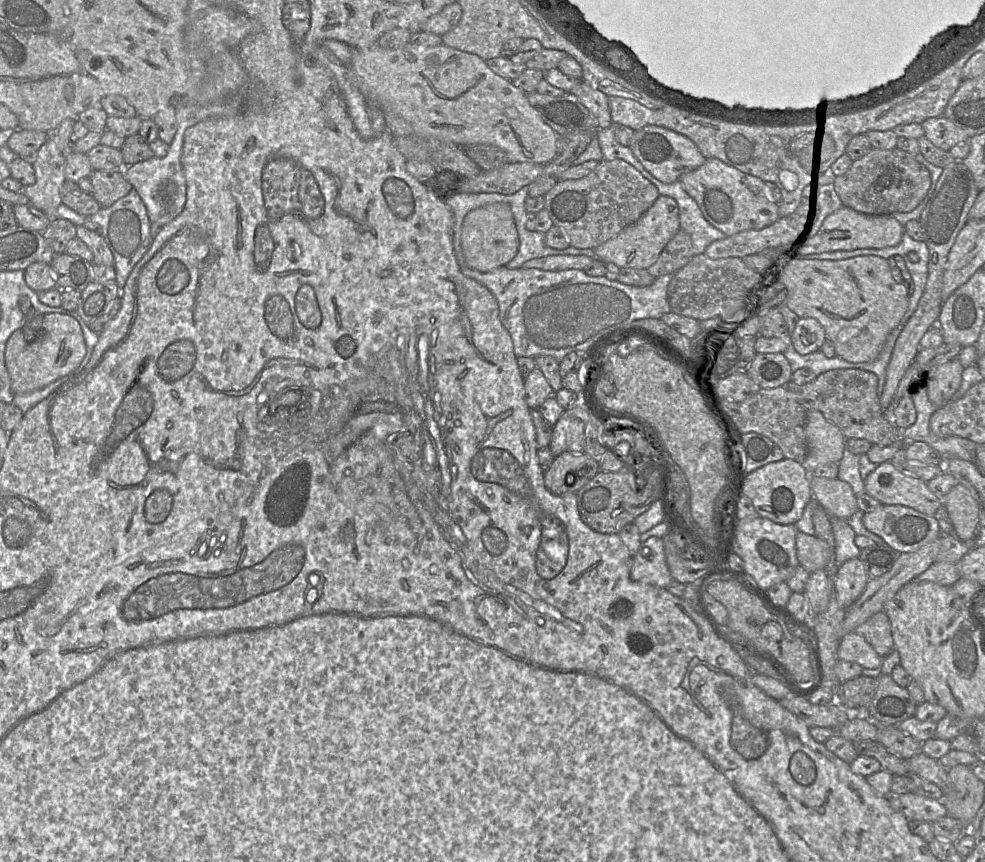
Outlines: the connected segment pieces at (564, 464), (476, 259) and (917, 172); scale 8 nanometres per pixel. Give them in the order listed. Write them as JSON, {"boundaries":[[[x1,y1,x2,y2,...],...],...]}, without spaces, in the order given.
{"boundaries":[[[565,451,556,456,544,472,544,485,555,495,577,493,600,471,599,463,586,453]],[[493,203,471,210,461,227,461,246,465,263,480,272,505,266,519,250,519,235,511,208,506,203]],[[898,147,890,150,872,149,854,161,846,174,835,182,841,204,867,215,911,212,926,198,930,186,929,170,914,156]]]}

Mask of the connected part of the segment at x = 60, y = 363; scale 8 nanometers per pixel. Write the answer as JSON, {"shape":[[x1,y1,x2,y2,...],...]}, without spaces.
{"shape":[[46,313,39,335,28,342,22,329,15,330,6,342,5,365,13,394,25,394,40,390,51,382,72,375,86,354,86,343,78,321,66,314]]}

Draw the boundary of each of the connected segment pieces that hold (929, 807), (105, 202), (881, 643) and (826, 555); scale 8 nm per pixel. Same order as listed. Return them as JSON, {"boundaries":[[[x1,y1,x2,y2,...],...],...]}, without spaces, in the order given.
{"boundaries":[[[913,793,889,795,891,807,910,821,933,823,947,816,946,807,941,800,932,800]],[[93,170,89,178,92,184,91,195,101,208,110,207,133,188,124,177,123,171]],[[883,611,872,615,863,624,856,627,854,632,862,636,882,658,885,658,894,649,890,621]],[[800,531,796,534,795,545,799,565,809,573,823,570,834,554,824,541]]]}

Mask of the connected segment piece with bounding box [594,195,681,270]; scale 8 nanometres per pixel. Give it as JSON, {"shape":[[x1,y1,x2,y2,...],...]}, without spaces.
{"shape":[[660,195,653,206,636,222,626,226,618,235,594,249,595,256,604,263,613,263,619,268,648,270,679,232,679,207,675,199]]}

